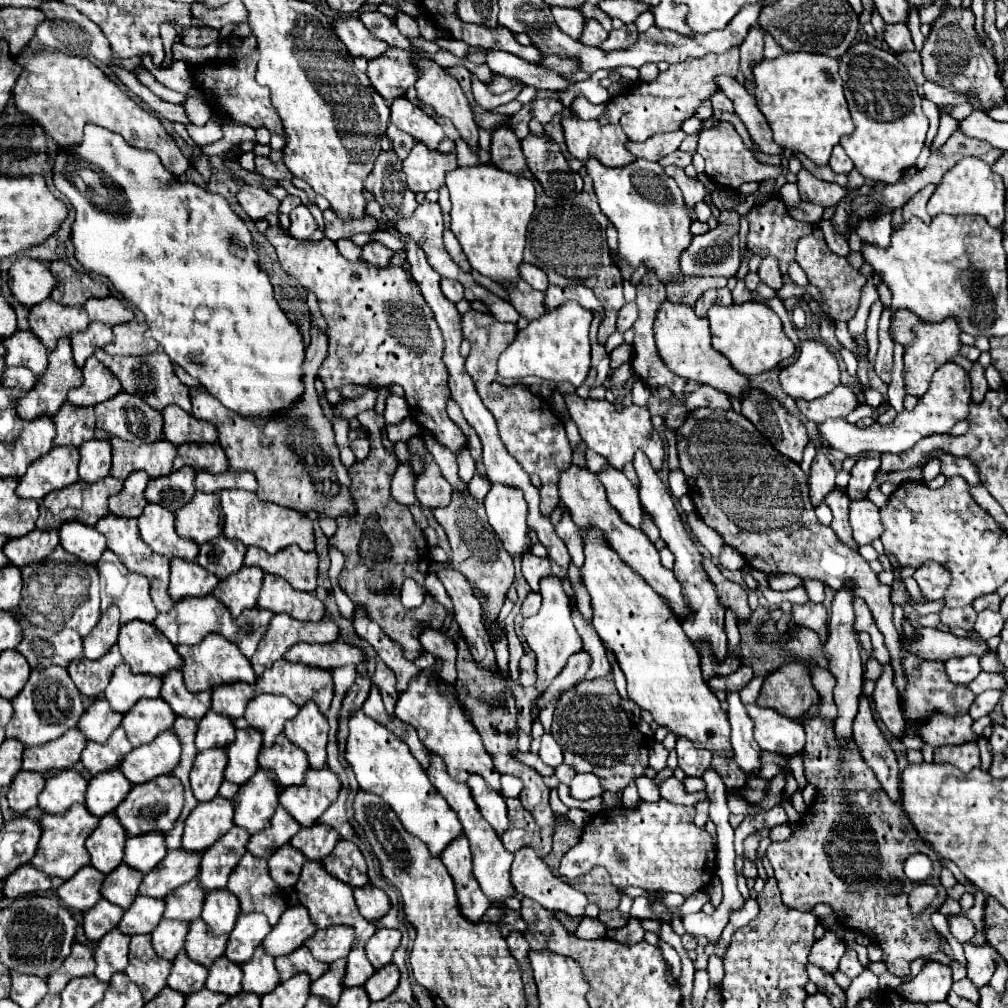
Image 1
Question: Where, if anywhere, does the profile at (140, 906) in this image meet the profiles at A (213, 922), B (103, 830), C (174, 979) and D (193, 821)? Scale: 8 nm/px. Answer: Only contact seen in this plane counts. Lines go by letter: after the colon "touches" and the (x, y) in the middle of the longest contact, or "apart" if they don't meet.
A: apart
B: apart
C: apart
D: apart

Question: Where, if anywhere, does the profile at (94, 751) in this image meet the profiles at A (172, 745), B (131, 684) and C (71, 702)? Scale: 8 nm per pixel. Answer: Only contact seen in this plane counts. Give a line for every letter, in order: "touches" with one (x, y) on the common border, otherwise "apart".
A: touches (124, 756)
B: apart
C: apart

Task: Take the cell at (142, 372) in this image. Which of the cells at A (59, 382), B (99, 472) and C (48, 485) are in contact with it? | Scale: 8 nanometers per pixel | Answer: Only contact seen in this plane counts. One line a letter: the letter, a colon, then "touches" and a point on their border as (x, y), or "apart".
A: apart
B: apart
C: apart

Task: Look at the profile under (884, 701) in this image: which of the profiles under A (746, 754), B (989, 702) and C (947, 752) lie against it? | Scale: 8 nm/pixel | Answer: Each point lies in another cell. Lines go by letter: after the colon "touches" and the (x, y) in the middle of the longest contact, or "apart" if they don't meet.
A: apart
B: apart
C: apart

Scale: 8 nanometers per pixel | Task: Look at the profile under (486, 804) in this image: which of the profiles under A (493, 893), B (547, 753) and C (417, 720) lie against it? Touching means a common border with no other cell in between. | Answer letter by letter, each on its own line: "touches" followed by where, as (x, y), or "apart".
A: touches (480, 812)
B: apart
C: touches (484, 779)

